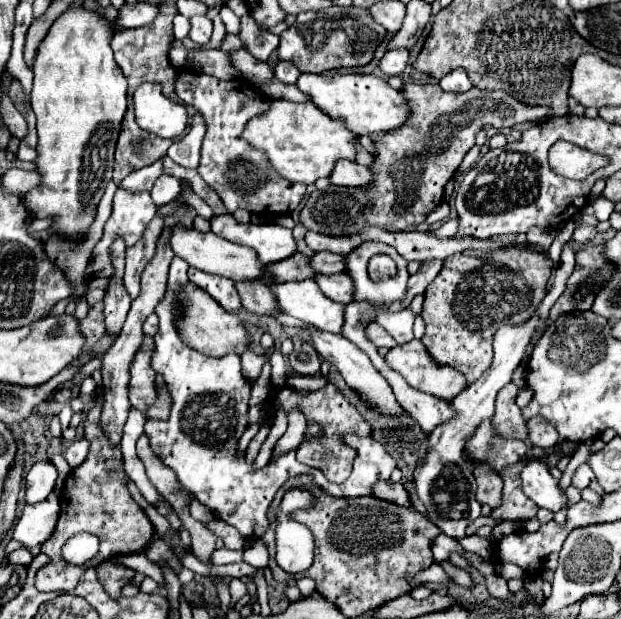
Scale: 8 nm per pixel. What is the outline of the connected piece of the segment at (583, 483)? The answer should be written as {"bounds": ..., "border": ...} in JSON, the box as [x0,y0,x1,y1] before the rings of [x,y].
{"bounds":[571,464,595,488],"border":[[[581,464],[581,466],[577,468],[571,484],[577,486],[577,488],[587,488],[587,484],[589,484],[593,478],[595,478],[595,474],[591,472],[591,468],[587,468],[587,464]]]}

